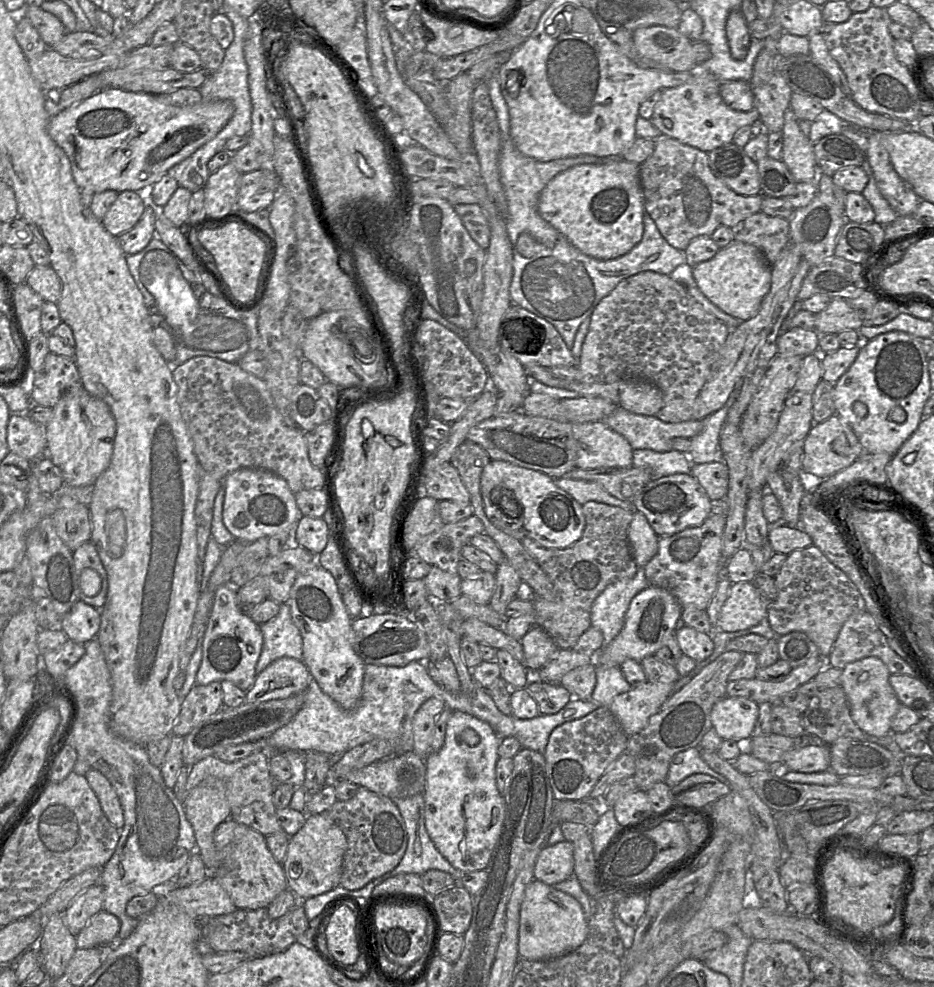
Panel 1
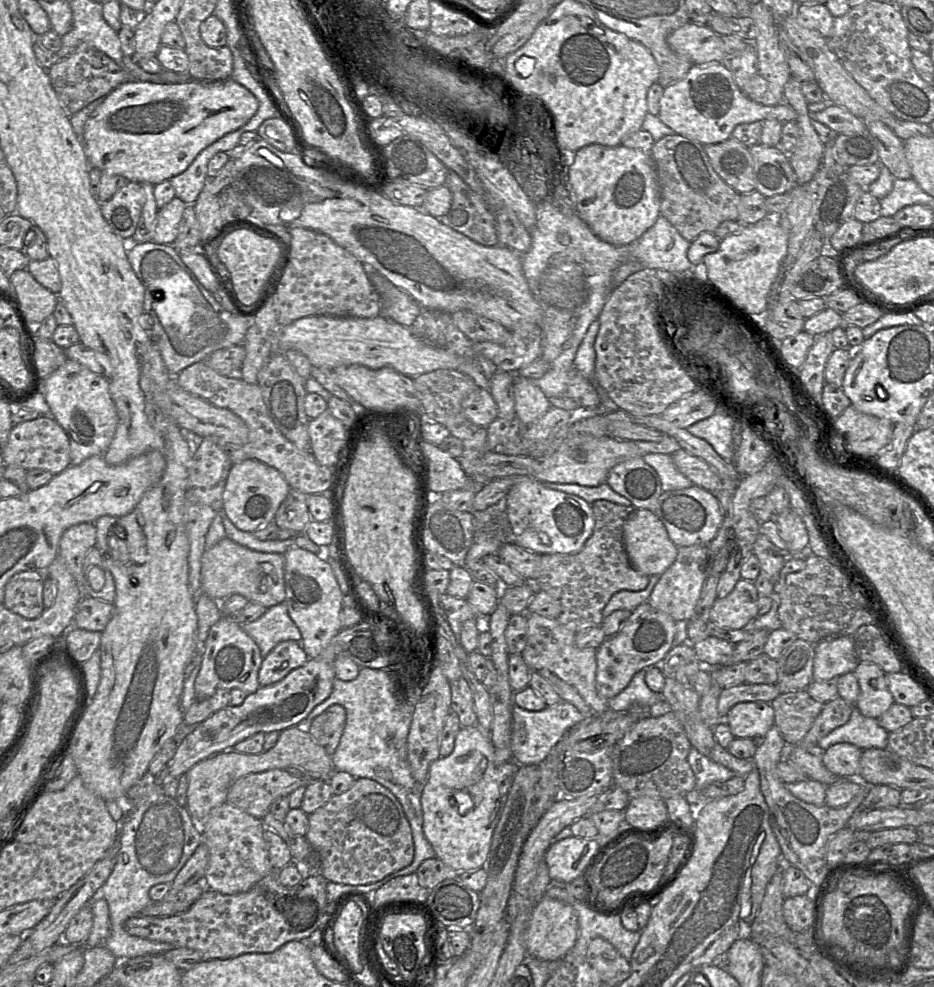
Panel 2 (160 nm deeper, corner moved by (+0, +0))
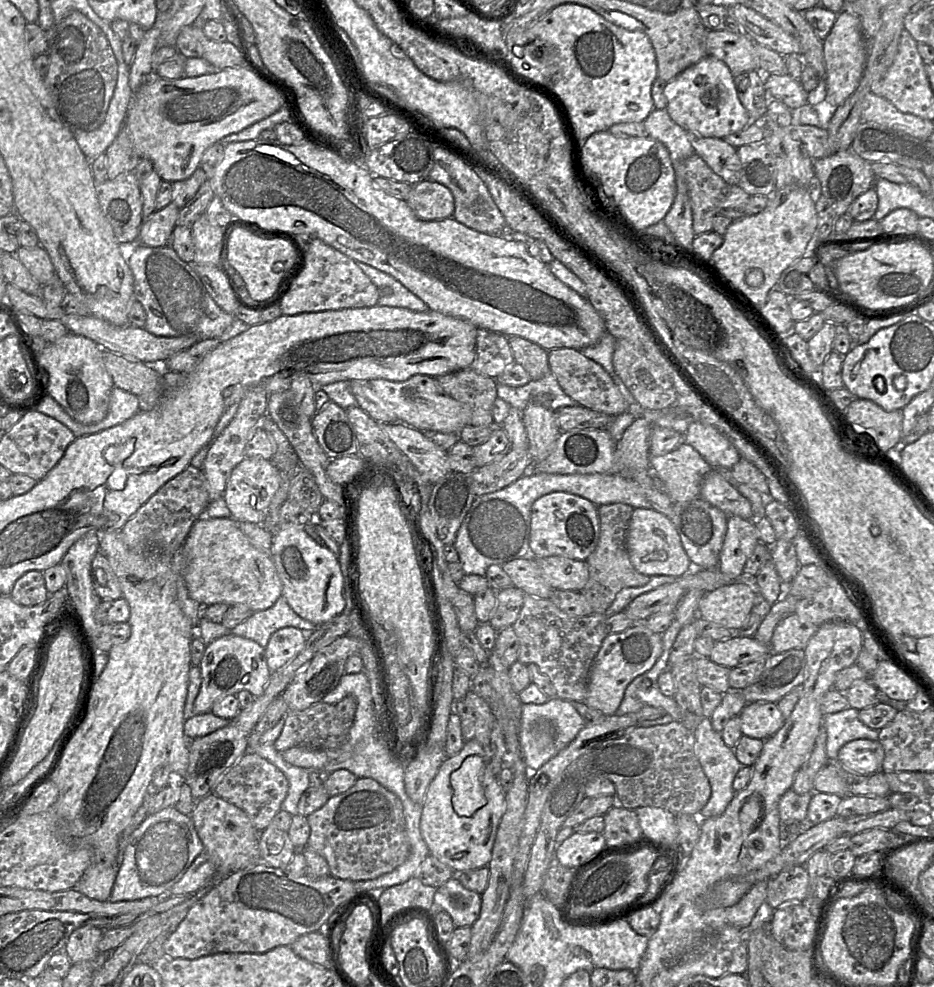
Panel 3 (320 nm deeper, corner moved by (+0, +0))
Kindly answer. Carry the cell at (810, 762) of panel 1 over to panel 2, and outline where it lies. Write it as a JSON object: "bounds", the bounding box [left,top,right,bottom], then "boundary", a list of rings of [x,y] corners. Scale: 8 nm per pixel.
{"bounds":[825,743,862,779],"boundary":[[[837,743],[825,750],[825,767],[842,778],[857,779],[862,750],[850,743]]]}

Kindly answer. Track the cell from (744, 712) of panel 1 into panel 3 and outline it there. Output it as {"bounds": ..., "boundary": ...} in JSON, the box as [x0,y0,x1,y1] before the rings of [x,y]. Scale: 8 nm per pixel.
{"bounds":[738,703,785,740],"boundary":[[[747,703],[738,715],[742,735],[766,740],[774,735],[785,720],[777,703]]]}

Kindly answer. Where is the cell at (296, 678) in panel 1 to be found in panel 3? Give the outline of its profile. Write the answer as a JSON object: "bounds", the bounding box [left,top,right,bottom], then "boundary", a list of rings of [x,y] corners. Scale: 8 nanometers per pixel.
{"bounds":[265,627,306,674],"boundary":[[[285,627],[274,632],[265,648],[271,674],[295,658],[304,649],[306,640],[306,632],[298,628]]]}

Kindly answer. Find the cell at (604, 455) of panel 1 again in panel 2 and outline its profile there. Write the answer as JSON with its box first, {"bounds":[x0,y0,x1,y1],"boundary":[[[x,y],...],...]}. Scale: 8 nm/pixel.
{"bounds":[606,457,663,512],"boundary":[[[641,457],[615,465],[609,471],[606,483],[627,498],[634,508],[653,512],[663,493],[658,474]]]}

